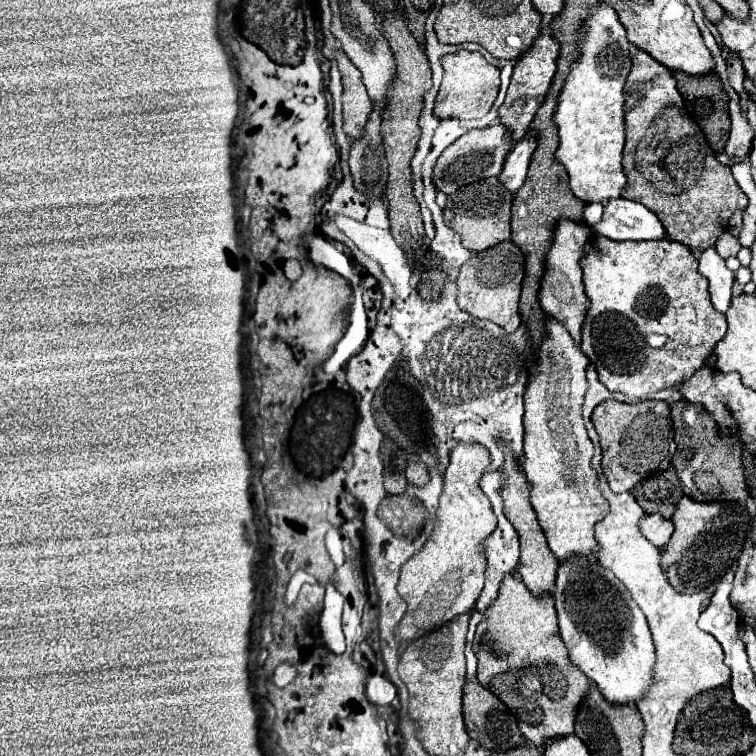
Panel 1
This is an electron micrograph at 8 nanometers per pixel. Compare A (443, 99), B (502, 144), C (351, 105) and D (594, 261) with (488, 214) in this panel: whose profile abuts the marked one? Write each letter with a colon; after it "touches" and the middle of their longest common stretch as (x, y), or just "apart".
A: apart
B: touches (472, 182)
C: apart
D: apart

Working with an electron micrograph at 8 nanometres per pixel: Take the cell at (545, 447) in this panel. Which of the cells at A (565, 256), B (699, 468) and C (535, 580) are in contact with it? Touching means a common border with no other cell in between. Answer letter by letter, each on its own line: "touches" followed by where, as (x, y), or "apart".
A: touches (566, 329)
B: apart
C: touches (537, 515)

